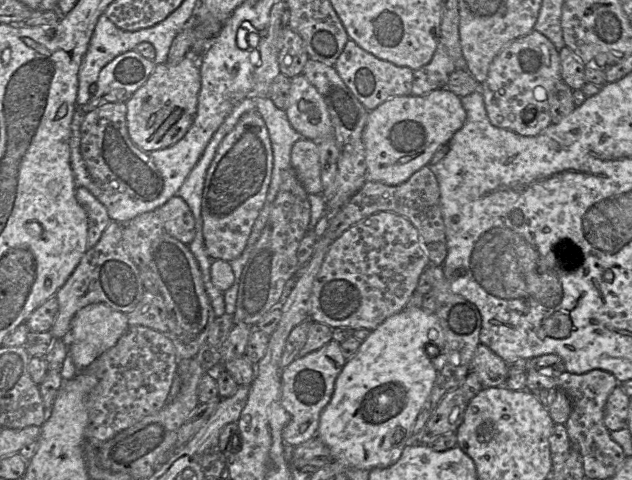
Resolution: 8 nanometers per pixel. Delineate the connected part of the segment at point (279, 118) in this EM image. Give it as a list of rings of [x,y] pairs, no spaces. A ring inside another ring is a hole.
[[[258,97],[254,101],[255,101],[256,110],[263,118],[268,130],[271,147],[272,147],[272,153],[273,153],[273,170],[272,170],[271,182],[268,188],[265,203],[260,211],[258,218],[256,219],[252,227],[252,231],[248,238],[247,245],[244,251],[241,253],[241,255],[238,258],[229,262],[234,273],[235,281],[226,291],[223,292],[223,295],[224,295],[224,303],[225,303],[225,313],[228,313],[231,315],[235,311],[235,305],[236,305],[236,300],[238,295],[239,279],[240,279],[243,267],[248,261],[249,256],[253,250],[253,247],[257,242],[257,240],[259,239],[268,221],[269,214],[272,209],[272,204],[276,198],[279,187],[283,180],[283,172],[286,169],[293,169],[291,166],[292,147],[296,141],[303,138],[302,135],[298,133],[290,124],[286,111],[279,109],[269,97]]]

